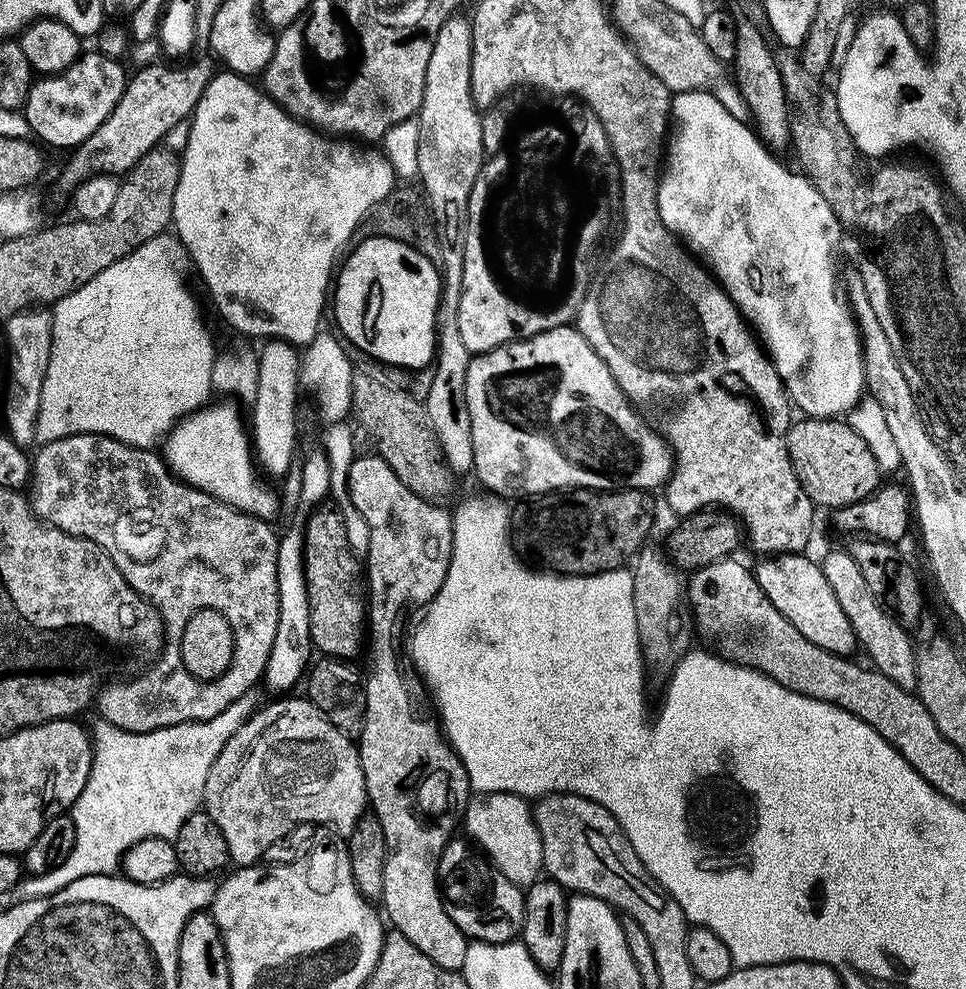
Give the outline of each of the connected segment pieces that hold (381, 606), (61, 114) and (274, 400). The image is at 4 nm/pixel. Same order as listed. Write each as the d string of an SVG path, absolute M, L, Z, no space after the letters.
M357 455L349 470L348 492L350 502L370 526L370 546L366 557L366 592L370 603L366 608L366 624L370 629L370 640L372 636L372 657L368 660L368 668L372 673L364 680L368 705L366 722L358 737L358 747L362 774L366 778L368 803L382 826L382 834L386 834L388 847L382 912L387 923L414 942L414 946L418 946L426 958L446 970L460 972L468 960L466 950L470 941L462 934L462 930L458 930L458 926L454 926L450 914L446 914L446 900L440 897L436 880L440 871L440 856L448 841L453 839L455 832L452 831L458 828L468 805L470 785L466 766L448 743L441 725L434 719L433 709L426 699L426 685L406 655L404 636L404 623L408 615L415 608L423 609L436 597L448 573L452 557L453 513L440 508L444 506L439 503L423 500L398 477L391 474L380 476L376 464L378 460L375 455Z
M81 55L64 72L51 77L49 88L40 84L44 82L33 83L25 98L22 115L37 141L48 140L52 148L75 150L83 140L90 138L90 134L94 134L94 130L98 130L98 126L102 126L102 122L106 122L110 110L114 110L118 98L122 98L126 72L124 76L119 59L95 55Z
M269 339L258 352L258 391L256 400L250 406L252 420L250 416L250 434L257 465L267 474L282 478L291 464L291 460L296 455L296 434L298 432L298 390L300 391L300 362L301 357L297 347L288 344L284 340Z

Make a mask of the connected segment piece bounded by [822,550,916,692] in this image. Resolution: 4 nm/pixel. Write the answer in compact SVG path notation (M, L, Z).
M846 550L828 552L822 559L822 567L826 574L826 582L834 589L846 618L854 626L856 643L869 656L871 667L877 672L886 674L890 682L898 682L902 690L916 691L916 649L914 640L908 637L909 629L896 619L895 615L866 586L866 578L862 578L862 570L858 562Z

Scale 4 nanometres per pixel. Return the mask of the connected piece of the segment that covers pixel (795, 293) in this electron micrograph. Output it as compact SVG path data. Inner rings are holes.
M711 91L675 93L670 100L670 120L674 128L676 124L676 133L673 136L671 133L670 143L666 148L666 163L662 168L657 194L658 213L661 215L662 222L671 230L673 236L683 241L707 265L724 292L736 304L745 321L754 325L755 331L762 337L763 347L766 349L772 365L778 370L779 381L787 390L791 403L799 411L801 408L804 411L801 413L808 418L843 417L859 404L865 395L866 379L864 376L864 345L860 335L860 325L856 323L855 315L846 303L842 292L842 297L840 297L840 292L836 289L835 252L836 247L840 244L840 233L842 233L839 218L827 205L825 198L822 198L822 194L818 194L818 190L809 182L807 176L796 170L791 172L786 165L779 164L771 156L773 153L766 147L765 141L747 123L734 118L718 102Z

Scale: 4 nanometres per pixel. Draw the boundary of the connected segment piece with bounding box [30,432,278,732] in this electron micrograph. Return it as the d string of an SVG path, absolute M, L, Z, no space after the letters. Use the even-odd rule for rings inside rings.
M79 432L73 436L41 443L36 450L36 456L34 452L31 457L30 503L33 514L39 520L43 520L45 524L61 528L71 536L86 538L104 549L105 554L116 563L118 570L122 570L126 582L130 582L133 590L144 597L145 600L150 601L160 612L160 616L164 619L166 636L169 641L176 640L179 636L187 637L190 633L192 618L198 616L200 612L212 610L214 614L224 614L230 621L230 630L232 631L230 658L228 658L228 664L224 666L224 670L216 676L207 678L192 676L188 669L189 661L187 659L180 660L179 646L169 643L166 651L151 668L147 669L146 674L141 674L121 683L118 688L118 699L120 698L118 723L120 728L127 732L153 732L154 730L162 730L166 726L202 722L203 720L214 718L214 714L222 714L222 710L226 710L226 706L230 706L230 702L238 702L238 698L242 698L242 694L253 691L257 687L256 683L261 683L264 671L268 668L270 650L274 646L274 630L278 630L278 536L272 530L273 525L267 520L258 519L257 516L240 512L234 506L230 506L213 496L208 496L202 490L191 488L180 477L172 474L171 468L164 463L163 455L152 448L135 448L133 444L127 444L121 440L115 440L112 436L103 436L97 432Z

